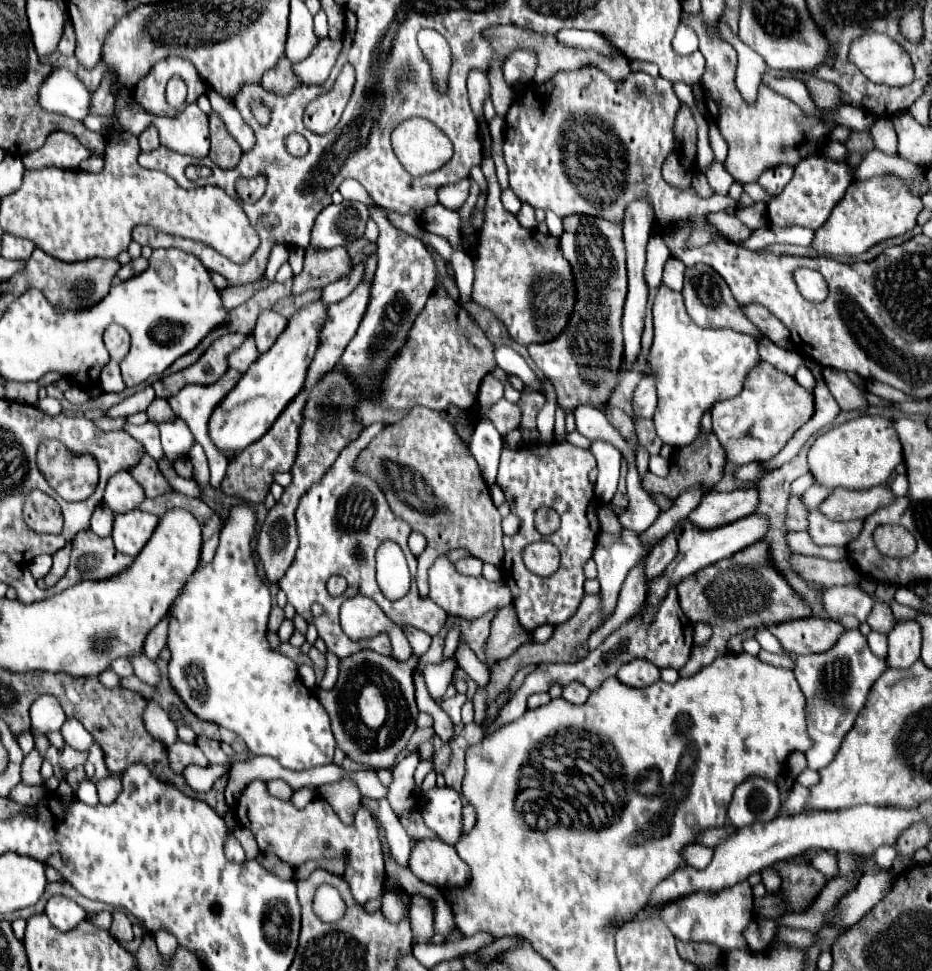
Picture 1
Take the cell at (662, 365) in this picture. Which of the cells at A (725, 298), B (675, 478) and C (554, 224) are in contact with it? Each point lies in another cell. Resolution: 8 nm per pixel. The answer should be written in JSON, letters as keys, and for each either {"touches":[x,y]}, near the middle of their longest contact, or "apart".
{"A":{"touches":[712,327]},"B":{"touches":[691,441]},"C":"apart"}

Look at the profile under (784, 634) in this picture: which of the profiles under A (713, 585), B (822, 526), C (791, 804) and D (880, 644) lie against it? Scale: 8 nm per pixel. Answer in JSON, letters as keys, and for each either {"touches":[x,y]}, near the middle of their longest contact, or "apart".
{"A":{"touches":[790,620]},"B":"apart","C":"apart","D":"apart"}

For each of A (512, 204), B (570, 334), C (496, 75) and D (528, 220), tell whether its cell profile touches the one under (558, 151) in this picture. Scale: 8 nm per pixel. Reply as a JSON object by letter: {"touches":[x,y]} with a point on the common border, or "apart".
{"A":{"touches":[515,194]},"B":{"touches":[592,216]},"C":{"touches":[510,105]},"D":{"touches":[529,204]}}

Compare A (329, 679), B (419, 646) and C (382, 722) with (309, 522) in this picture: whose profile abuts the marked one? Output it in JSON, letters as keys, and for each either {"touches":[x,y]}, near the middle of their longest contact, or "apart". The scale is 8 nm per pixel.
{"A":{"touches":[335,654]},"B":{"touches":[423,631]},"C":{"touches":[365,649]}}

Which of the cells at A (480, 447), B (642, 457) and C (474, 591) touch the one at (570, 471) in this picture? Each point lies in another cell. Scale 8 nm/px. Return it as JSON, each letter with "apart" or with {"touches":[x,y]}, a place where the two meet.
{"A":{"touches":[497,466]},"B":"apart","C":{"touches":[510,590]}}

